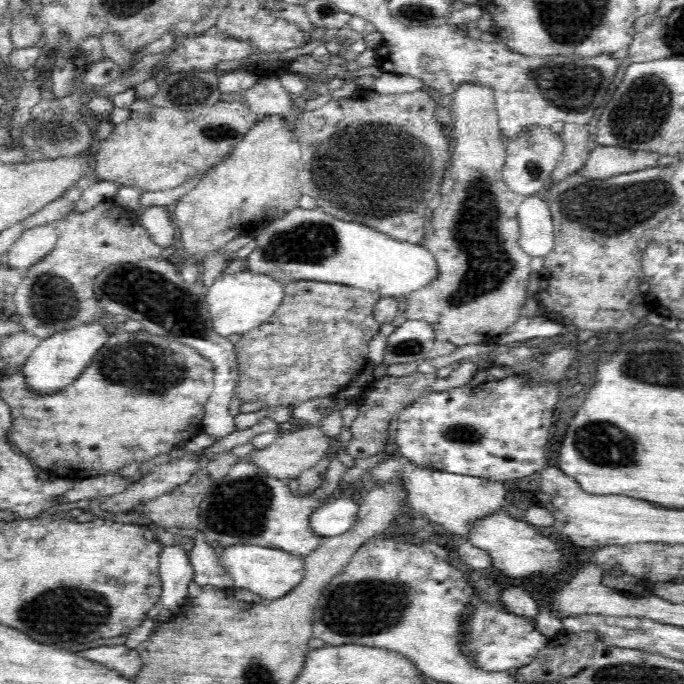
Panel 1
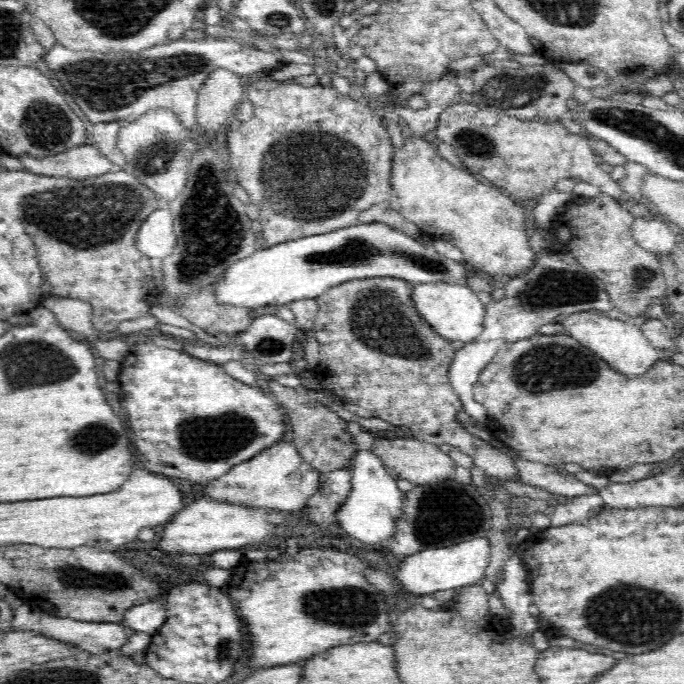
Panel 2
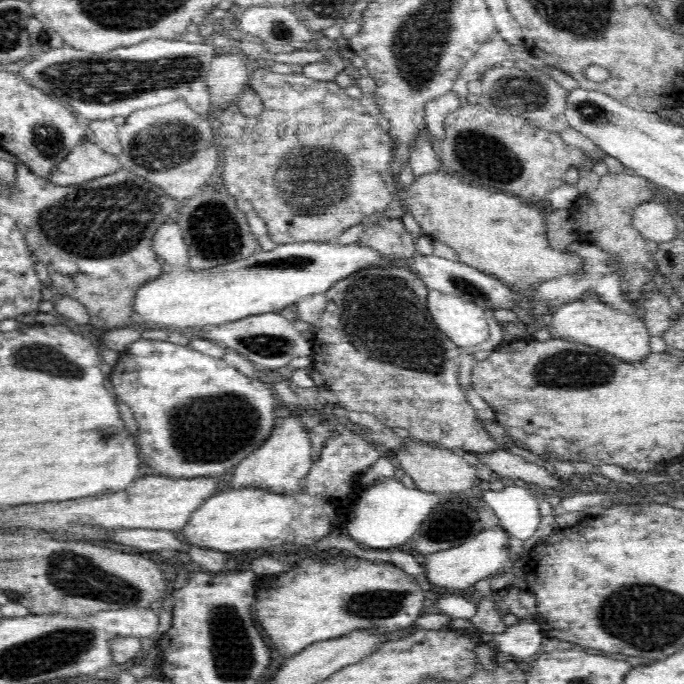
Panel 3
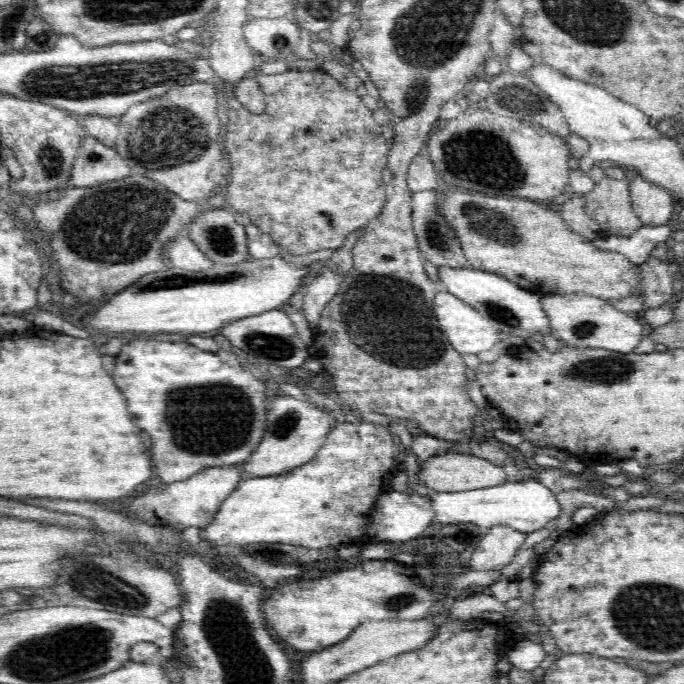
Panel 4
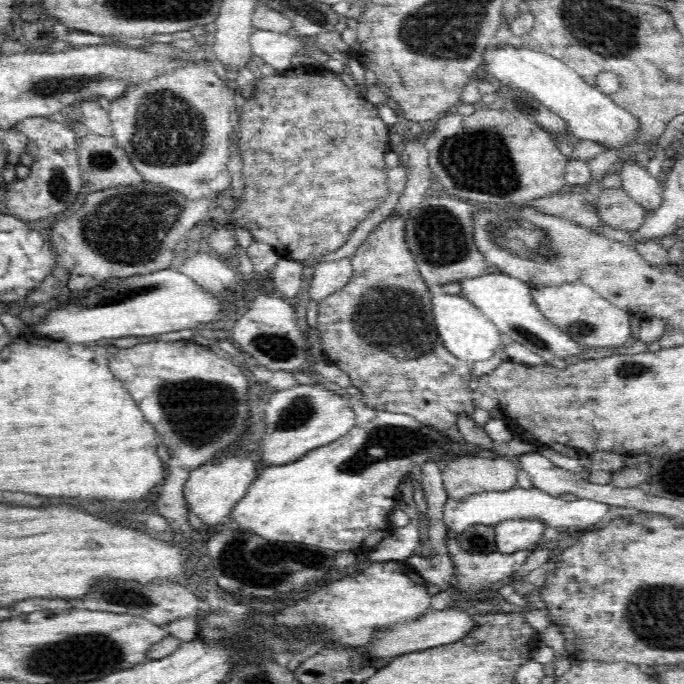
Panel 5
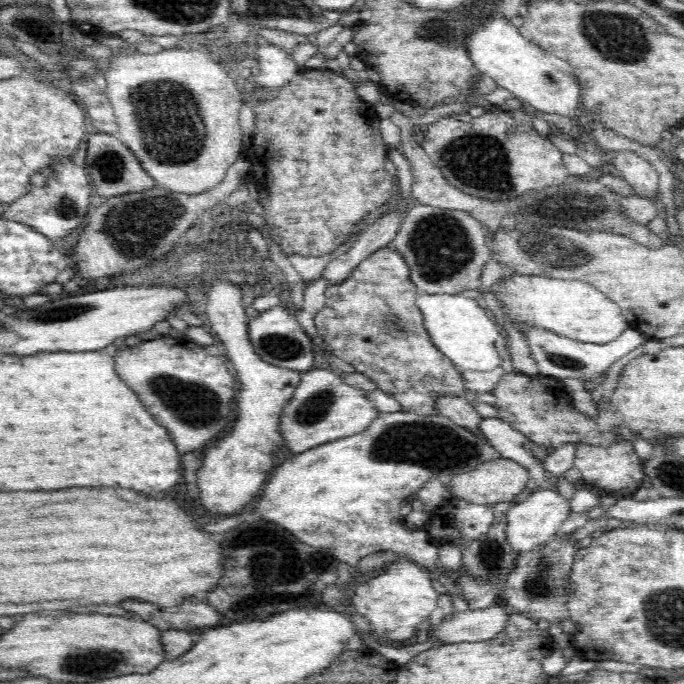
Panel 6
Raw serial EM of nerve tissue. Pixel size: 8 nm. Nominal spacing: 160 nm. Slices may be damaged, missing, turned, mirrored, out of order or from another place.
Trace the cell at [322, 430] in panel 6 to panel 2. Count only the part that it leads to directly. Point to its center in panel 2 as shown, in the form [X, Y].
[279, 479]

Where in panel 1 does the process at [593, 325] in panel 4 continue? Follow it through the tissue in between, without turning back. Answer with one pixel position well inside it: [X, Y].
[58, 359]

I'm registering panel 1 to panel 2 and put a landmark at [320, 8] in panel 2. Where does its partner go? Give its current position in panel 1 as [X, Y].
[363, 8]

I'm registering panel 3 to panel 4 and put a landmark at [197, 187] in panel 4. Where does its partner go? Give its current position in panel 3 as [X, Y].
[197, 187]

